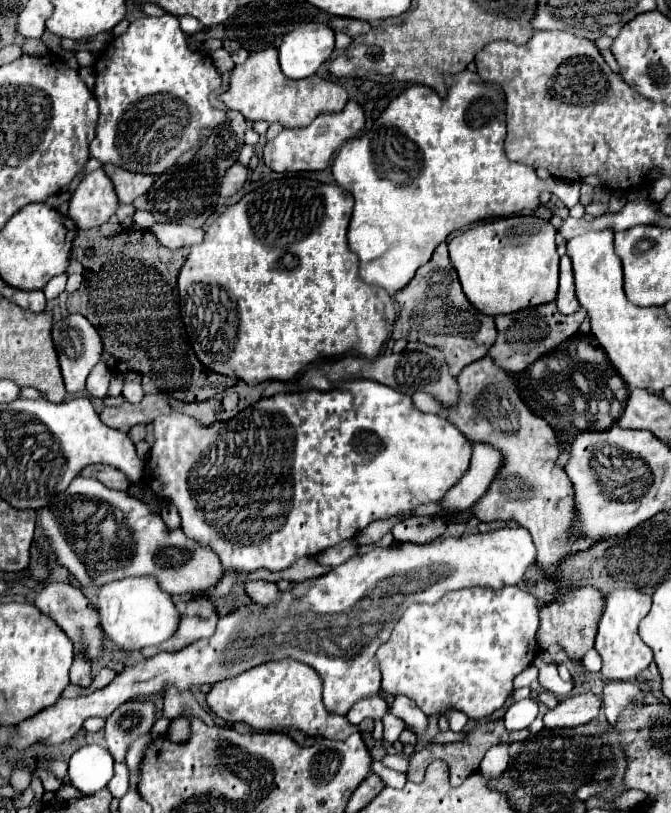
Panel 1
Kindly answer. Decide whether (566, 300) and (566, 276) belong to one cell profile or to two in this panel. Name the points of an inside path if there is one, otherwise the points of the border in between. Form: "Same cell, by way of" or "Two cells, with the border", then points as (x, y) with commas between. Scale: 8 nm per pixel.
Same cell, by way of (564, 288)

